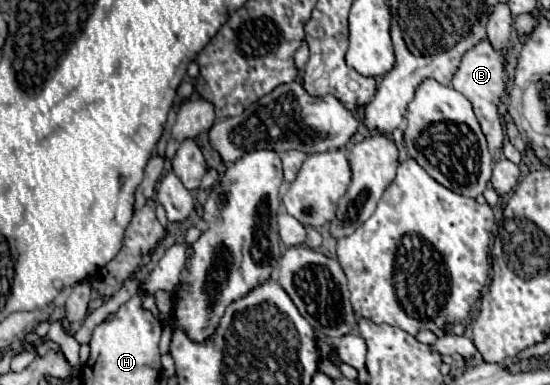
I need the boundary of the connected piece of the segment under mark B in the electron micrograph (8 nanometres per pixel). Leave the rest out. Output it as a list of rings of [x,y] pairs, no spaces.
[[[482,40],[480,44],[476,44],[472,50],[468,50],[460,62],[458,72],[454,74],[452,86],[464,94],[472,108],[474,114],[480,122],[480,128],[488,140],[488,148],[492,154],[496,154],[498,150],[502,150],[502,140],[504,140],[504,126],[500,122],[500,114],[498,114],[498,104],[502,102],[502,98],[506,96],[506,88],[508,88],[508,76],[504,72],[504,50],[496,52],[488,40]]]

